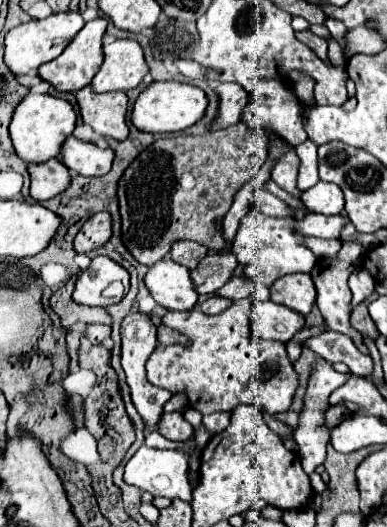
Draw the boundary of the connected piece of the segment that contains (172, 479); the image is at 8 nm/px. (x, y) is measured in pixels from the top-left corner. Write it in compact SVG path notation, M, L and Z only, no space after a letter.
M195 435L183 441L185 449L151 449L147 445L141 445L141 449L127 461L125 465L125 483L131 483L139 487L141 491L151 493L153 497L169 497L169 499L181 499L192 501L192 488L189 485L189 459L199 453Z

